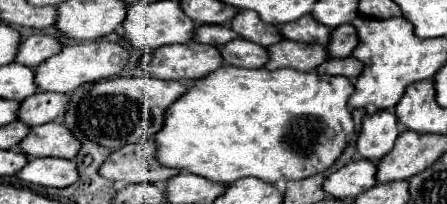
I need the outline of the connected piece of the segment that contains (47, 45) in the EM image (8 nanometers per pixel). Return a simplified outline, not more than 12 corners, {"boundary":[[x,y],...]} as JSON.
{"boundary":[[56,38],[22,40],[16,62],[36,68],[62,50]]}

